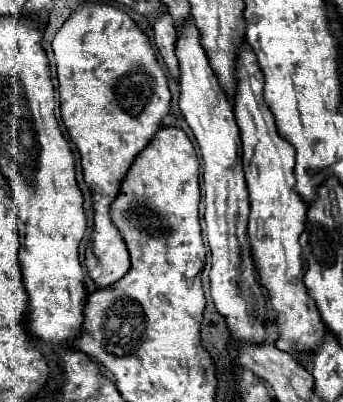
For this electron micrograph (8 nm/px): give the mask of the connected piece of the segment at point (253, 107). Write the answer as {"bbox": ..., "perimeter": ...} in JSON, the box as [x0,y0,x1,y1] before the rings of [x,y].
{"bbox":[235,45,327,357],"perimeter":[[[249,45],[241,49],[237,57],[237,95],[235,95],[235,117],[241,129],[243,141],[243,169],[249,189],[249,243],[251,255],[255,261],[255,269],[259,275],[259,283],[267,291],[269,303],[277,313],[275,325],[279,329],[279,337],[275,341],[279,351],[287,351],[293,357],[301,353],[313,353],[315,345],[323,341],[323,329],[327,329],[321,321],[321,315],[315,307],[313,297],[307,293],[303,283],[305,263],[303,251],[299,245],[299,237],[305,229],[307,205],[295,193],[295,149],[279,137],[273,115],[263,101],[263,73],[259,71],[255,53]]]}

